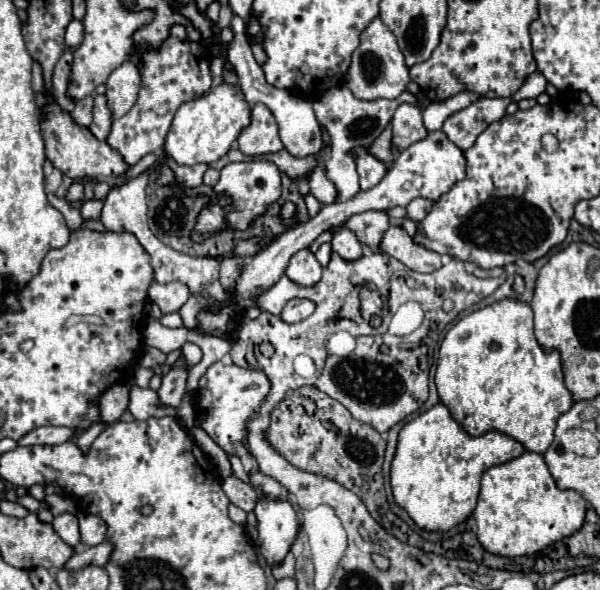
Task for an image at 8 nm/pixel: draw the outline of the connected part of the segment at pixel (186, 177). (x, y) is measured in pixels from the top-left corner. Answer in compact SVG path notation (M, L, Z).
M166 158L164 164L174 172L176 180L184 186L200 186L202 184L202 174L206 172L208 164L194 164L194 166L180 166L172 158Z

